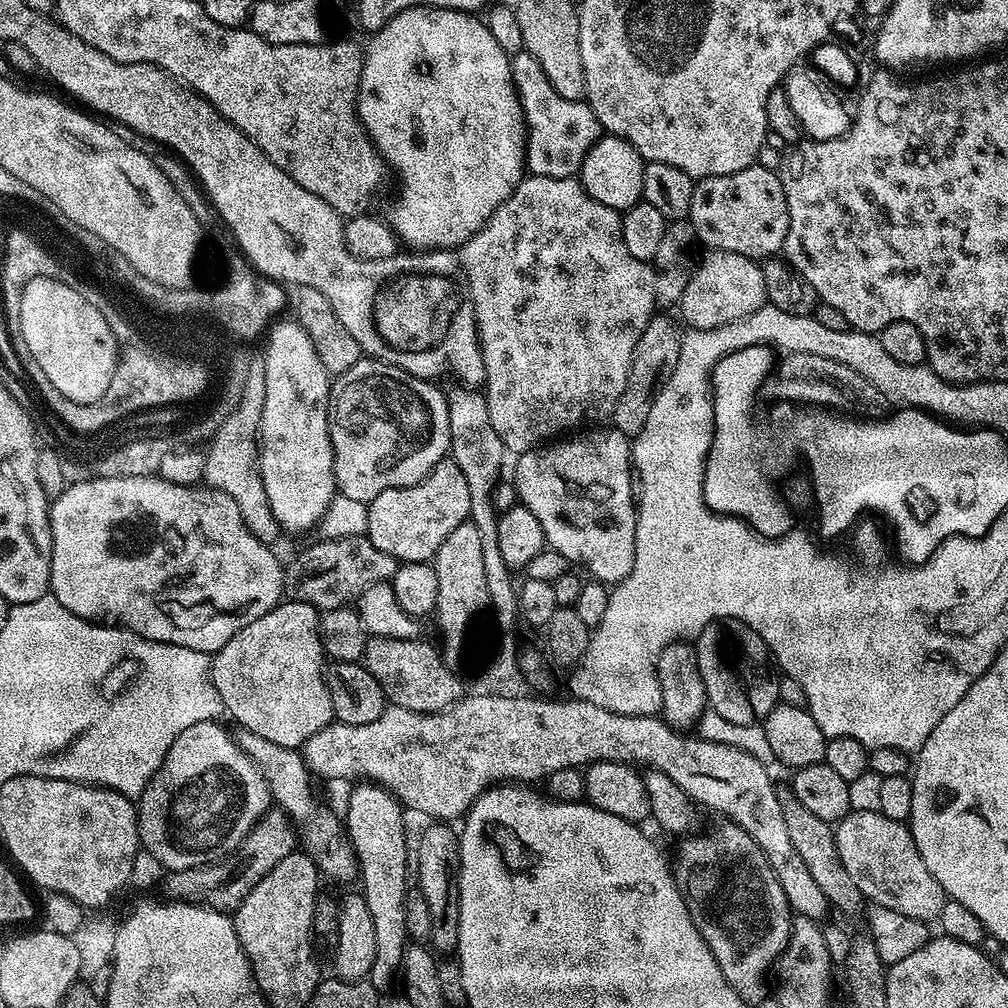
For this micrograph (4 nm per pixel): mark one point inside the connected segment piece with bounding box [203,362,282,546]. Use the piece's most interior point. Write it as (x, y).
(232, 466)

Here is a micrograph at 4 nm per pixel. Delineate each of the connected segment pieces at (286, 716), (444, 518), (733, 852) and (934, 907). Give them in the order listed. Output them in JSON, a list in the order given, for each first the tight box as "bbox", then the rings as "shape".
[{"bbox":[212,600,333,750],"shape":[[[297,600],[281,602],[262,618],[254,618],[250,626],[242,626],[226,646],[212,656],[212,681],[224,703],[224,712],[232,715],[239,727],[254,730],[278,746],[297,750],[318,730],[333,723],[332,703],[326,679],[326,657],[320,642],[320,616],[317,609]]]},{"bbox":[367,458,470,564],"shape":[[[451,458],[439,460],[432,468],[432,473],[420,480],[414,486],[405,488],[391,488],[382,490],[378,498],[374,498],[368,504],[368,530],[367,537],[371,544],[378,546],[386,554],[390,554],[398,562],[413,564],[419,560],[431,561],[435,557],[438,546],[450,538],[453,530],[458,530],[458,526],[465,523],[470,517],[470,490],[466,487],[466,477],[462,475],[462,470]]]},{"bbox":[674,819,794,1006],"shape":[[[725,819],[701,836],[688,834],[676,848],[674,875],[684,893],[698,934],[710,946],[726,982],[749,1006],[765,999],[764,979],[784,949],[792,933],[794,913],[786,894],[758,842],[742,826]]]},{"bbox":[834,810,946,921],"shape":[[[879,810],[856,811],[849,811],[834,828],[842,866],[846,866],[850,878],[854,878],[854,886],[858,886],[865,901],[873,905],[898,910],[898,914],[906,914],[906,918],[935,921],[946,897],[938,878],[926,870],[926,862],[922,862],[922,854],[918,854],[911,827],[903,820],[886,818]]]}]

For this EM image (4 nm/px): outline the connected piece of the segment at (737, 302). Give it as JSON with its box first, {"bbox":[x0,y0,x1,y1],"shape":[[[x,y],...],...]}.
{"bbox":[678,250,768,330],"shape":[[[708,250],[703,253],[704,261],[697,263],[692,270],[692,277],[682,294],[678,311],[684,315],[689,329],[710,330],[746,314],[754,314],[768,299],[764,269],[749,256],[734,254],[730,250]]]}

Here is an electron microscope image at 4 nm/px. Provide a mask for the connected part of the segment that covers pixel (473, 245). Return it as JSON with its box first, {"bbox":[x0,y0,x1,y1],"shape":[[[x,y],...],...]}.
{"bbox":[459,175,658,453],"shape":[[[525,175],[520,184],[494,210],[494,214],[468,239],[459,249],[459,267],[468,286],[468,295],[472,298],[476,315],[476,330],[480,341],[480,360],[484,364],[484,384],[490,410],[490,426],[502,438],[505,449],[509,453],[528,452],[531,448],[543,445],[553,438],[559,437],[563,428],[576,430],[587,420],[604,422],[611,417],[618,398],[622,398],[622,390],[626,390],[626,382],[630,374],[630,366],[634,358],[634,346],[638,346],[638,338],[642,338],[642,330],[646,330],[646,322],[650,322],[658,305],[654,294],[655,267],[649,261],[639,260],[626,250],[626,242],[622,238],[621,213],[610,206],[602,206],[588,191],[581,186],[579,179],[546,178],[545,176]]]}

